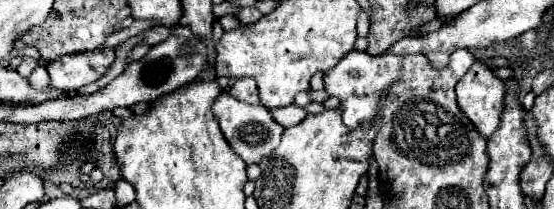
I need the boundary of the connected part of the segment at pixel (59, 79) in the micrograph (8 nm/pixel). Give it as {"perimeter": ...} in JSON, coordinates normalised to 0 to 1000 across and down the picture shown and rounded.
{"perimeter":[[[168,239],[146,258],[117,258],[85,306],[96,421],[132,440],[146,411],[175,392],[204,306],[208,239]]]}

